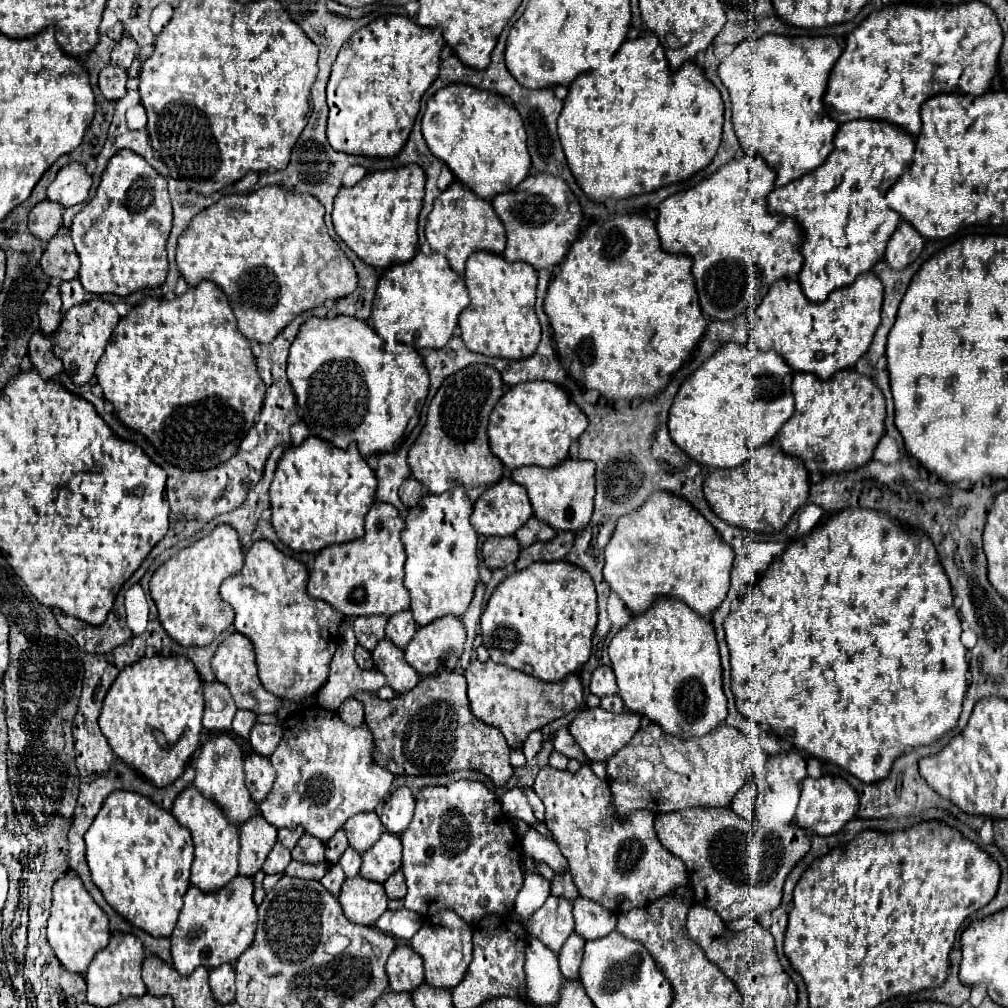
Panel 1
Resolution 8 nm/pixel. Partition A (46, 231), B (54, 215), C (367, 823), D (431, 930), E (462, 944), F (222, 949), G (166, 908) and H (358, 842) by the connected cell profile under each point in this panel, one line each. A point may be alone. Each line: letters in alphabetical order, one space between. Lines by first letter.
A B
C H
D E
F
G

